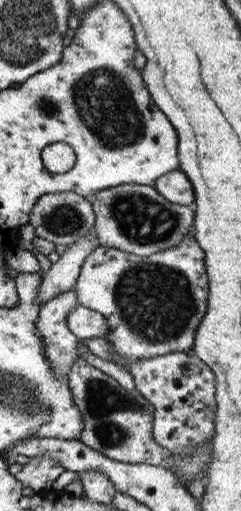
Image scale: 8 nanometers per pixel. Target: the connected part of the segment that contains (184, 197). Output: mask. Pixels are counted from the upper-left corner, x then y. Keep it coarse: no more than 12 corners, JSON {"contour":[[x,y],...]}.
{"contour":[[181,170],[153,187],[167,202],[192,207],[193,187]]}

